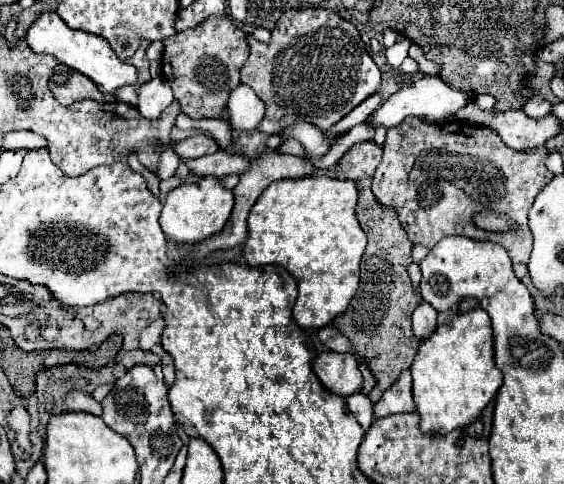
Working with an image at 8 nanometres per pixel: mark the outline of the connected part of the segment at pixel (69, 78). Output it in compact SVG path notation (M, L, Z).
M58 64L50 80L50 90L62 106L70 106L88 98L96 102L114 102L114 94L100 92L90 78L76 72L74 68L68 68L66 64Z

